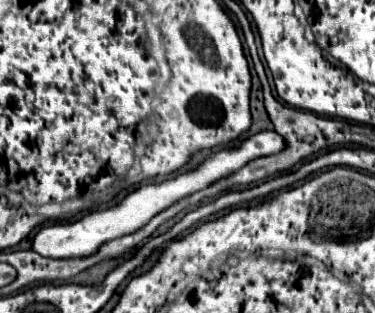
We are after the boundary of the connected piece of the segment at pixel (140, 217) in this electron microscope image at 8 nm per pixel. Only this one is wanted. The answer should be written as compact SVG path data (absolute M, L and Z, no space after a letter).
M262 131L256 133L252 137L248 137L240 147L236 149L224 149L218 151L214 155L210 155L198 169L182 173L174 179L168 179L164 183L158 185L142 185L136 191L132 191L122 203L118 203L116 207L104 209L104 211L94 211L86 217L82 217L76 223L68 223L68 225L48 225L42 227L32 243L32 249L36 253L40 253L42 257L54 257L54 259L64 259L64 257L90 257L96 251L100 251L100 247L112 239L120 239L126 237L130 233L136 233L138 229L142 229L154 215L158 215L160 211L168 209L170 205L178 203L180 199L202 191L206 187L210 187L212 183L236 173L238 169L242 169L244 165L248 165L250 161L258 159L258 157L266 157L266 155L274 155L286 149L286 141L282 135L274 133L274 131Z

